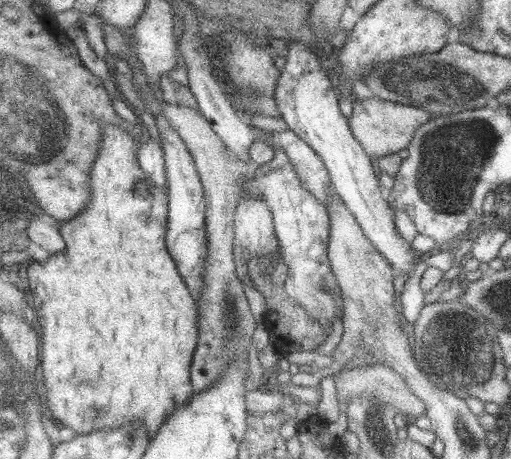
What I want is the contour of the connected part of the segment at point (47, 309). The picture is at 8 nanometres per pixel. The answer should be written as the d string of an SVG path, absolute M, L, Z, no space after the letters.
M105 125L104 138L100 144L100 154L93 163L92 197L88 205L76 216L60 224L59 230L66 242L66 247L57 254L49 254L45 261L31 260L27 272L28 284L34 296L34 316L42 328L41 364L47 389L48 407L53 420L61 427L69 427L76 434L95 434L105 428L115 430L121 425L132 425L139 421L149 432L149 442L157 438L160 428L169 420L169 414L181 410L181 406L189 406L193 398L197 398L192 382L192 366L194 354L200 340L199 305L181 276L177 263L168 249L168 195L155 184L147 174L138 157L139 150L136 138L119 125Z

